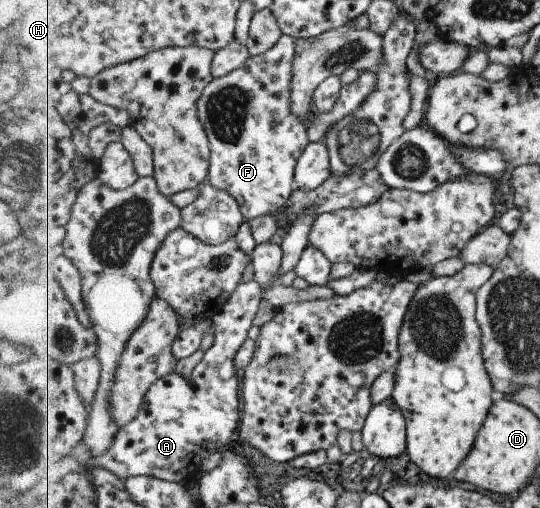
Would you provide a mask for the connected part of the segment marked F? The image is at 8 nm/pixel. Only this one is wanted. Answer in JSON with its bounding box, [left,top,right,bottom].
[197,35,310,222]

